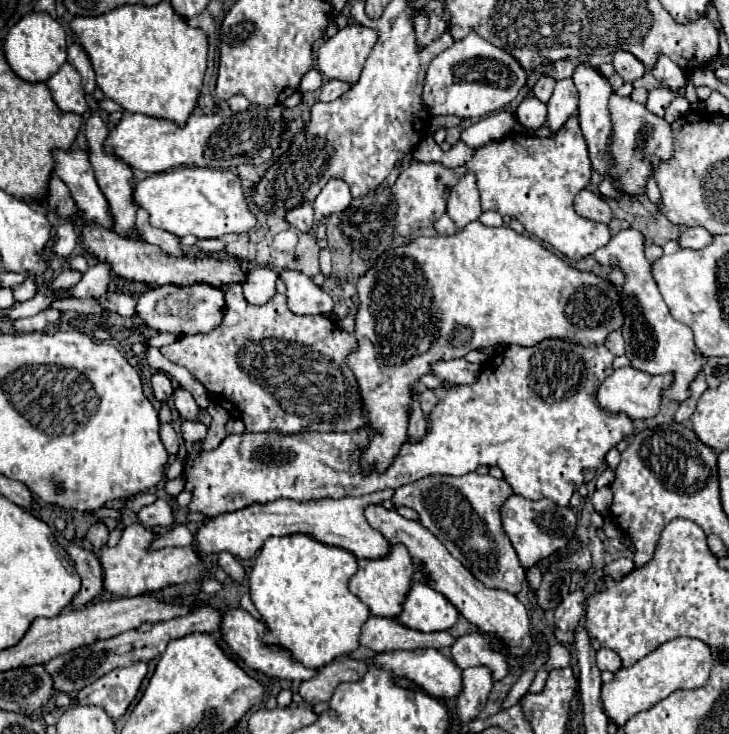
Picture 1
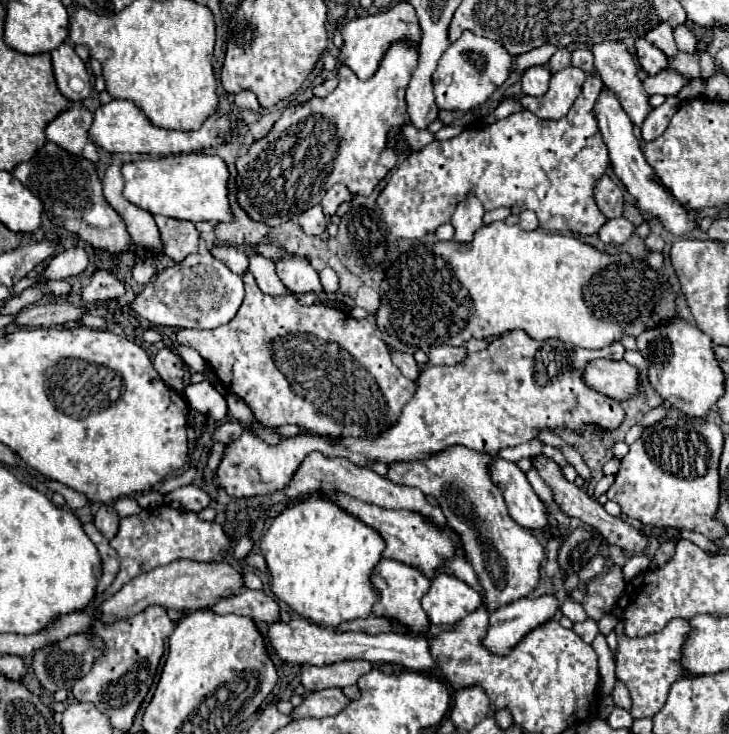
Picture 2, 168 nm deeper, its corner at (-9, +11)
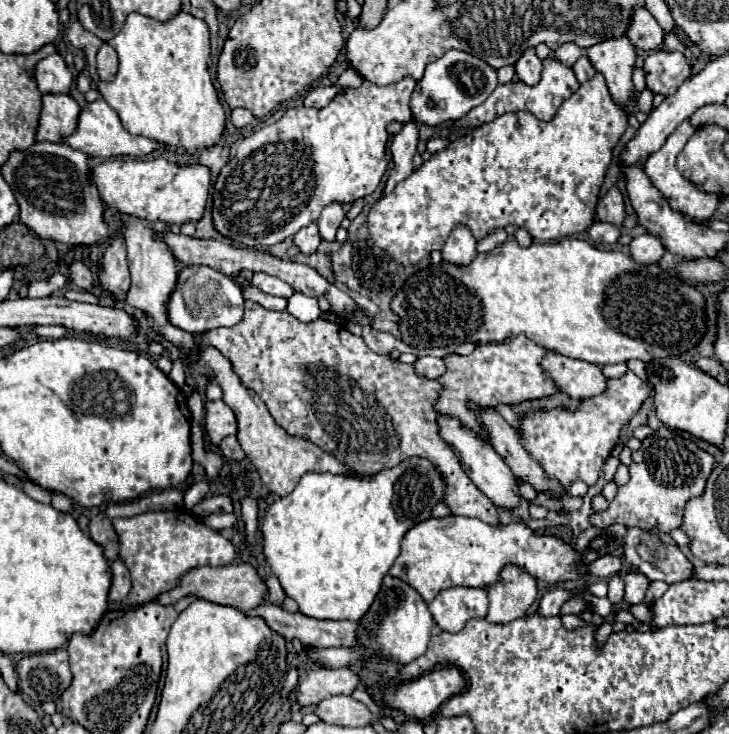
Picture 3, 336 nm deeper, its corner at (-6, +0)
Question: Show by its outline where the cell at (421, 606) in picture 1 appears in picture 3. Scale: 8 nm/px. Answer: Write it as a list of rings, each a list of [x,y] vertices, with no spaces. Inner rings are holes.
[[[448,588],[428,604],[434,622],[444,632],[460,632],[470,618],[484,618],[488,612],[486,590],[482,588]]]

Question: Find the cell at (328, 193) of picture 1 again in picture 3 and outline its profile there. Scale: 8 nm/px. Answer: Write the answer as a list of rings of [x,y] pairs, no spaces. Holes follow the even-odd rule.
[[[338,202],[328,204],[328,206],[320,212],[320,218],[316,220],[316,222],[318,222],[318,228],[320,228],[320,236],[322,236],[324,240],[332,242],[342,220],[344,220],[344,210],[342,210],[342,206],[340,206]]]

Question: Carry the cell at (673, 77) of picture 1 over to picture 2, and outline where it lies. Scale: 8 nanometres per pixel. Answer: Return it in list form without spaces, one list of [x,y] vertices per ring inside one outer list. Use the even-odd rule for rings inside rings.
[[[661,23],[657,27],[653,27],[649,33],[645,33],[645,39],[649,43],[653,43],[655,47],[659,47],[667,57],[675,57],[677,55],[677,45],[673,41],[673,33],[671,33],[671,25],[669,23]]]

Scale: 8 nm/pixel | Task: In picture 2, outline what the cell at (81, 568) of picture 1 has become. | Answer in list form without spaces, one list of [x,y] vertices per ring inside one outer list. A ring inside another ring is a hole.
[[[85,523],[83,529],[85,529],[85,533],[89,535],[89,539],[95,543],[95,547],[99,549],[99,555],[101,555],[101,559],[103,559],[103,577],[101,577],[101,581],[99,581],[99,585],[97,585],[97,593],[101,595],[101,593],[113,583],[113,579],[115,579],[117,573],[119,573],[119,557],[117,557],[117,551],[115,551],[115,549],[109,545],[109,541],[95,529],[93,523]]]

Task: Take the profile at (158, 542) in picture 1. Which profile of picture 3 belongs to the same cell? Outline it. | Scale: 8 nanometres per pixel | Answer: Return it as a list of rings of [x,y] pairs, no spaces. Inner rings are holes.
[[[214,514],[214,516],[208,516],[204,522],[214,530],[224,530],[236,522],[236,516],[234,514]]]

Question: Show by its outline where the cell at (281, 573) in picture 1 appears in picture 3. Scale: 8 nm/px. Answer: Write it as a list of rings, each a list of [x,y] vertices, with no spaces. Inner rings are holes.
[[[406,460],[406,464],[400,464],[398,468],[390,468],[386,472],[380,472],[378,476],[368,476],[364,480],[356,478],[356,476],[334,476],[334,474],[328,474],[328,472],[324,472],[324,474],[308,472],[300,478],[296,488],[286,498],[276,500],[270,506],[270,510],[266,512],[266,518],[264,518],[264,524],[262,524],[262,536],[264,536],[264,542],[262,542],[264,550],[262,552],[264,552],[264,558],[270,564],[276,578],[280,580],[280,586],[284,588],[286,596],[296,600],[296,604],[298,604],[298,608],[304,616],[310,616],[310,618],[316,618],[316,620],[354,620],[354,622],[358,622],[368,612],[368,608],[372,606],[372,602],[374,602],[374,598],[376,598],[376,594],[382,586],[384,574],[388,574],[390,566],[398,558],[402,536],[414,524],[418,524],[420,520],[430,518],[430,512],[432,512],[434,504],[438,504],[442,500],[442,492],[444,492],[442,478],[438,476],[436,468],[428,460]]]

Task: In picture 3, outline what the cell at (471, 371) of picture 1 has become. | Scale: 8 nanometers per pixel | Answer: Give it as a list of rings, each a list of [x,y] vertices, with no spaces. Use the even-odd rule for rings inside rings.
[[[420,356],[418,362],[414,364],[414,368],[416,368],[416,372],[418,372],[420,376],[432,378],[432,380],[440,378],[440,376],[446,372],[444,360],[442,360],[442,358],[434,358],[434,356]]]

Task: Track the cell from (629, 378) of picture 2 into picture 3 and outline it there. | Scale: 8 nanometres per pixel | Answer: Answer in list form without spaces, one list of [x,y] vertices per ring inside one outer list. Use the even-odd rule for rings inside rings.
[[[548,352],[542,360],[542,368],[558,388],[572,398],[594,398],[608,388],[608,378],[602,374],[602,368],[584,360]]]

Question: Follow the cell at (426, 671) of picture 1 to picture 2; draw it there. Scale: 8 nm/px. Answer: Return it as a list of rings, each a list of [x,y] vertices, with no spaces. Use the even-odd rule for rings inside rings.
[[[293,615],[289,623],[277,621],[271,625],[267,639],[271,641],[273,649],[279,653],[283,661],[289,665],[331,665],[337,661],[347,659],[365,659],[369,663],[397,663],[407,669],[415,671],[429,671],[435,667],[435,661],[429,653],[429,643],[425,637],[411,637],[407,633],[379,633],[379,635],[367,635],[367,633],[343,633],[335,631],[333,627],[321,627],[305,617]]]

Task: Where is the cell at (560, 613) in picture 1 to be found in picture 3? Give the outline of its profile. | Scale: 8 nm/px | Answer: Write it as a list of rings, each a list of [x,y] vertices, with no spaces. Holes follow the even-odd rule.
[[[602,556],[598,560],[594,560],[594,564],[588,566],[588,574],[596,576],[596,578],[610,578],[614,574],[618,574],[622,568],[620,558],[616,556]]]

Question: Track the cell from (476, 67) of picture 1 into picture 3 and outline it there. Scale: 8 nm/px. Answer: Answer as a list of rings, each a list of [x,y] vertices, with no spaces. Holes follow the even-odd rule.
[[[448,50],[442,58],[428,64],[422,80],[416,82],[416,90],[410,100],[412,118],[428,126],[438,126],[448,120],[460,120],[472,108],[480,106],[496,86],[496,70],[488,66],[484,60],[462,50]]]

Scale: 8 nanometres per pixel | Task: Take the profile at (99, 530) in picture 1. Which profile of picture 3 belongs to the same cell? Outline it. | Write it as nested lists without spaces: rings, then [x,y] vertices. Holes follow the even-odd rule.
[[[100,514],[90,520],[88,528],[90,528],[90,538],[104,548],[104,556],[108,560],[116,560],[118,558],[118,538],[112,528],[112,522]]]

